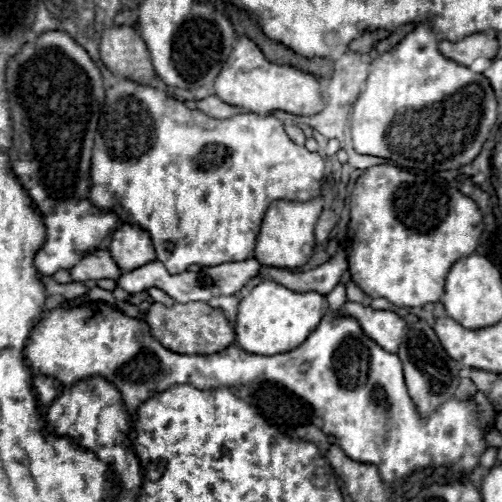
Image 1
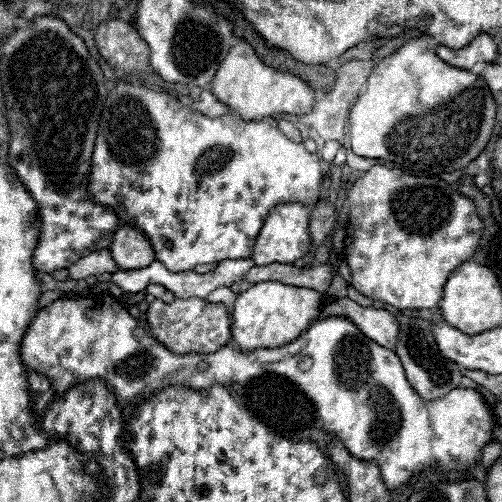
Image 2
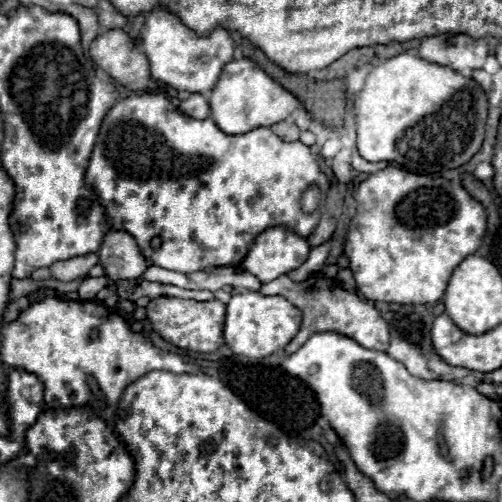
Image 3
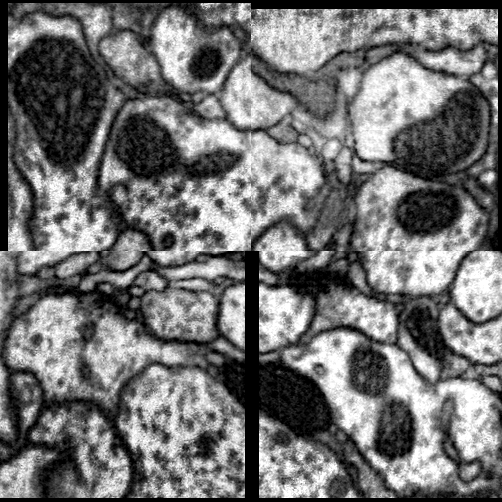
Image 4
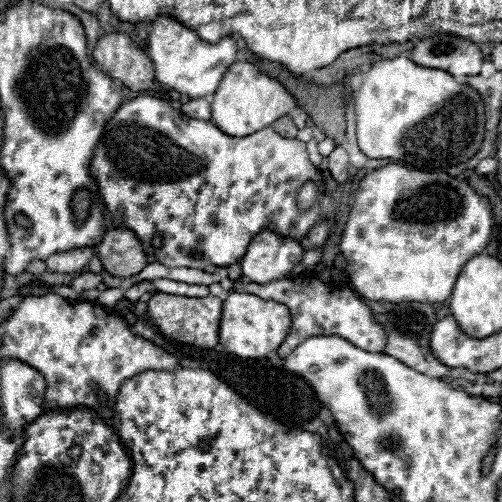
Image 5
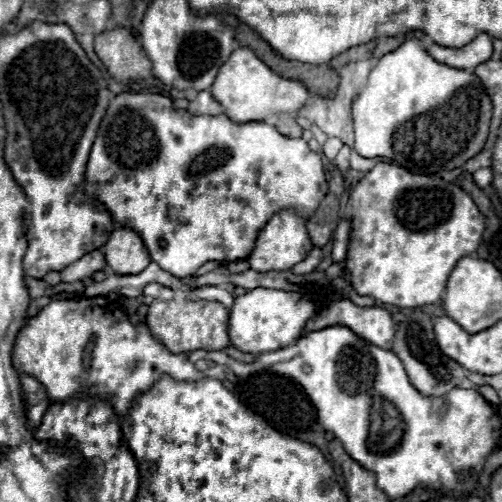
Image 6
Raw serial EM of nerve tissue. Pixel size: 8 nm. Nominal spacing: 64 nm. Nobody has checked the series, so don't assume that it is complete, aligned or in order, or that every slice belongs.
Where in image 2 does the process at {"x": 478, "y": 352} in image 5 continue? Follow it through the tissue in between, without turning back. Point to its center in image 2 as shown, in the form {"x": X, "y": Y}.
{"x": 495, "y": 353}

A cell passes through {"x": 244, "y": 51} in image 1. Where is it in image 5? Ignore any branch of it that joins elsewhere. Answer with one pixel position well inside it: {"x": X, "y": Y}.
{"x": 245, "y": 103}

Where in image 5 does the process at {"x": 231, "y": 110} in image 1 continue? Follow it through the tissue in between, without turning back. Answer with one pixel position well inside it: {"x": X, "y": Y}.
{"x": 200, "y": 109}

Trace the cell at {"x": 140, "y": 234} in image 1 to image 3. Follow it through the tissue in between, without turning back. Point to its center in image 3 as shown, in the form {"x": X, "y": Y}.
{"x": 120, "y": 256}

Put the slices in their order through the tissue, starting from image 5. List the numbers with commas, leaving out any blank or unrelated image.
5, 3, 4, 6, 2, 1

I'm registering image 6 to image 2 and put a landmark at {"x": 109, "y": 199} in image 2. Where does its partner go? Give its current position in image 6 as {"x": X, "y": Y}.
{"x": 106, "y": 198}

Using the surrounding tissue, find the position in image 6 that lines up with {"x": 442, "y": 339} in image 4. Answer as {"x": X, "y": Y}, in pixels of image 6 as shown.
{"x": 437, "y": 349}

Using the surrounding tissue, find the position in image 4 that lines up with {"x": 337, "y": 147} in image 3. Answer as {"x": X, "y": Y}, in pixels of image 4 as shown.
{"x": 336, "y": 150}

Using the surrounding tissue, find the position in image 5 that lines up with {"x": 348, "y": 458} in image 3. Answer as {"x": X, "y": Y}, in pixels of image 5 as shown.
{"x": 348, "y": 451}

